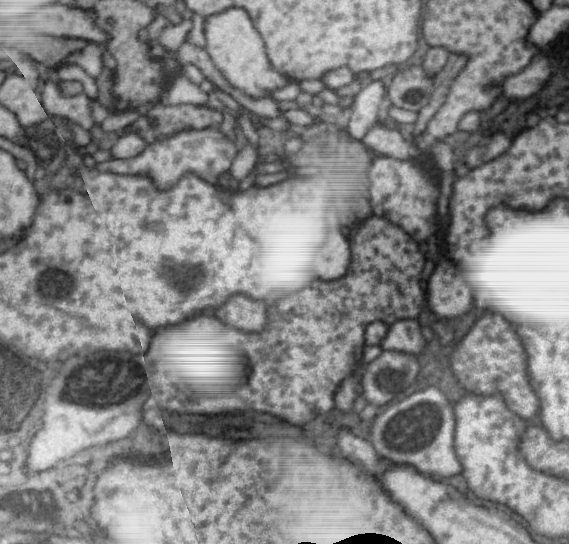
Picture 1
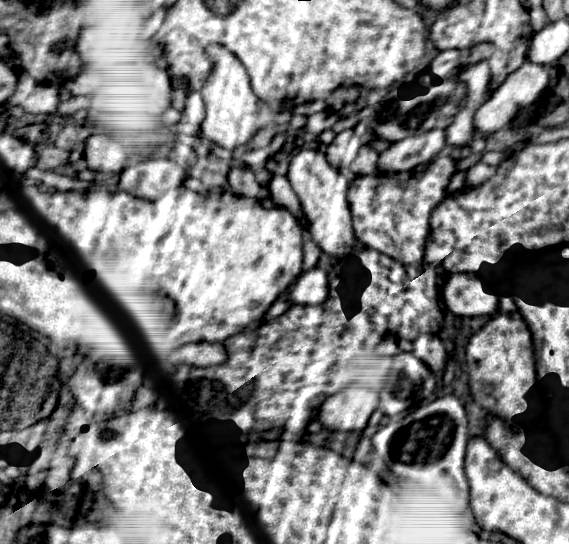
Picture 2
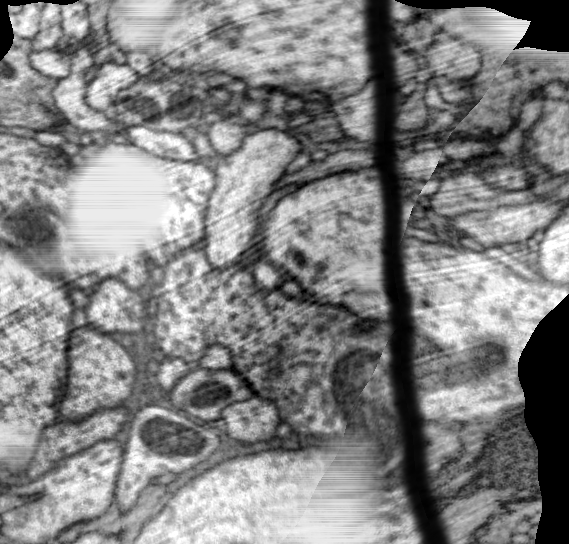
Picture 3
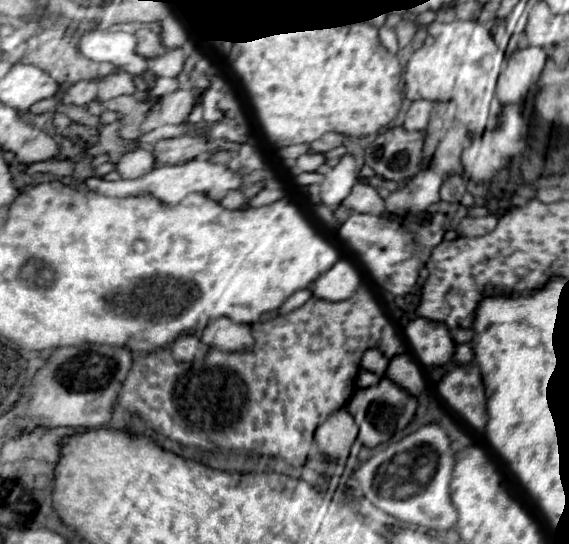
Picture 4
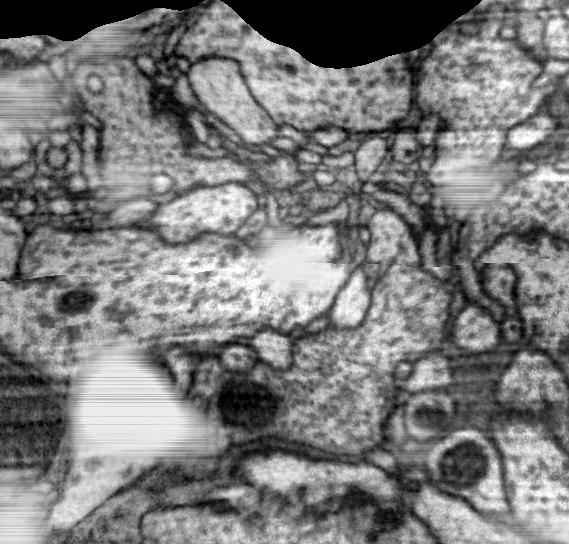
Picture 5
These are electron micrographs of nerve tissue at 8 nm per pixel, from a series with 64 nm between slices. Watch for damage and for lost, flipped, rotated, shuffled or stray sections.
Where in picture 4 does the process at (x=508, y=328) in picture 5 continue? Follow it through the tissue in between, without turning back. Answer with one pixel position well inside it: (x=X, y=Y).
(x=463, y=355)

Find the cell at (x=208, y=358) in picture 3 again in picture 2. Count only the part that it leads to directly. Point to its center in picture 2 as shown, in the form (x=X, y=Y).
(x=388, y=348)

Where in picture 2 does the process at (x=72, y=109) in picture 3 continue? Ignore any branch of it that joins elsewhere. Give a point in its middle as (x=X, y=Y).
(x=523, y=87)

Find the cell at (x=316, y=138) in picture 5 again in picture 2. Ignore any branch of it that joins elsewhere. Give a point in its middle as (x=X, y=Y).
(x=344, y=95)

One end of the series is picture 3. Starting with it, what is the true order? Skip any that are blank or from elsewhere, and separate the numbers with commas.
3, 2, 4, 1, 5

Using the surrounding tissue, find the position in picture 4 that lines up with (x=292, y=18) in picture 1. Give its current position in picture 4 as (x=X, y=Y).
(x=270, y=89)

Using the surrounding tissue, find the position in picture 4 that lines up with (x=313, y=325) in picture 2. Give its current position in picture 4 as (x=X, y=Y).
(x=329, y=319)

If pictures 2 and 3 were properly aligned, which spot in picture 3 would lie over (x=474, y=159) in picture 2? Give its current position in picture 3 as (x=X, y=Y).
(x=89, y=149)

